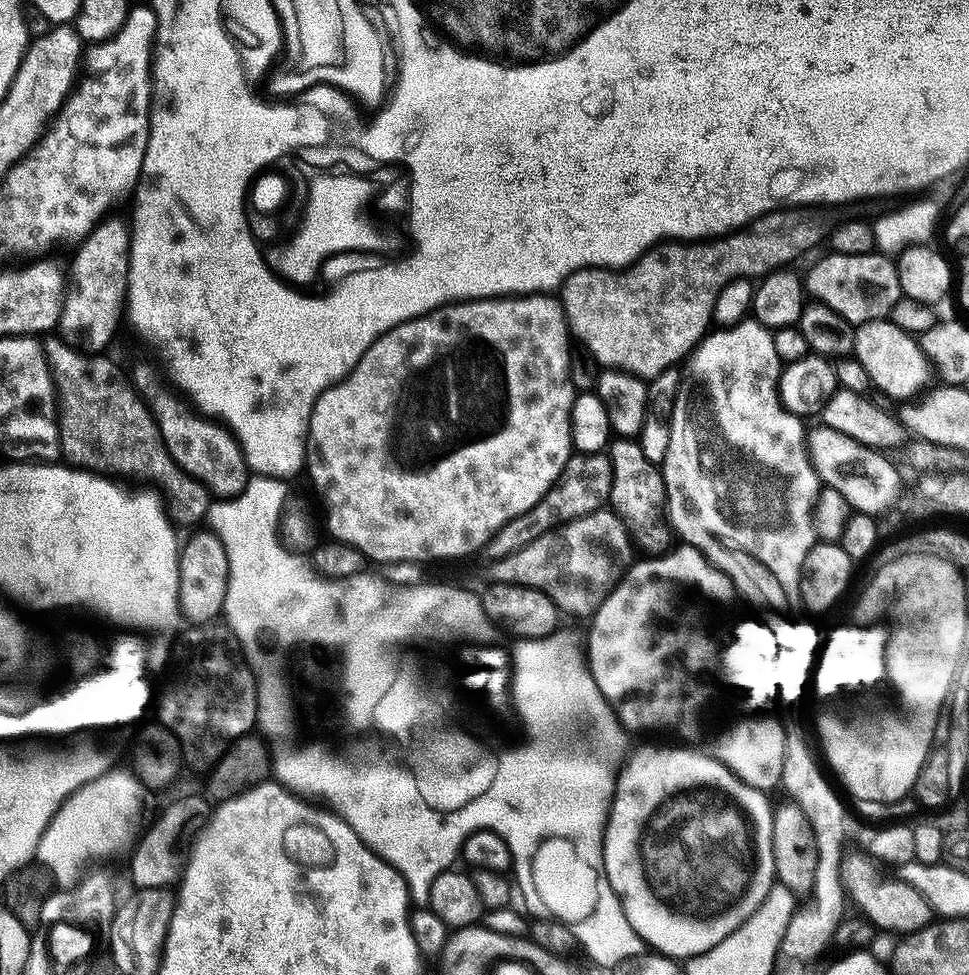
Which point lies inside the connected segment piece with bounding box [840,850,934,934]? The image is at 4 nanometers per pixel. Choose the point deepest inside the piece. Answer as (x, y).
(891, 904)

